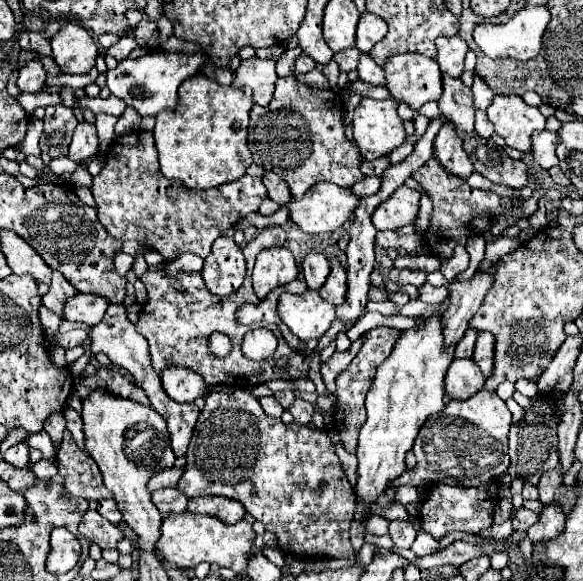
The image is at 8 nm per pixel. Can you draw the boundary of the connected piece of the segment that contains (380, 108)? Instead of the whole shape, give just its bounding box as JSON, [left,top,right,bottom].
[354,97,406,161]

